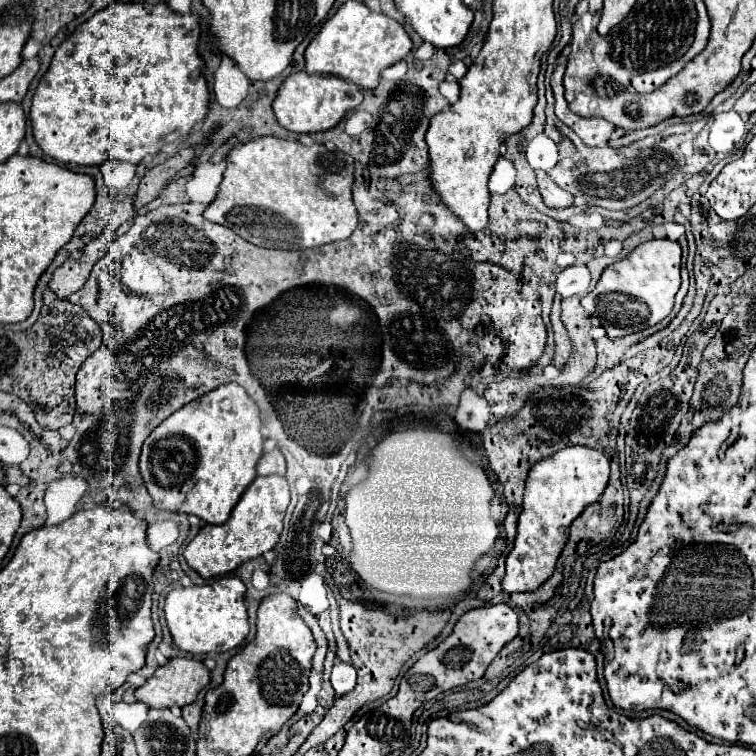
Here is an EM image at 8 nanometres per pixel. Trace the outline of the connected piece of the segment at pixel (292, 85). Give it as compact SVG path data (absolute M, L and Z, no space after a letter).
M305 71L289 75L273 101L273 111L281 127L293 133L319 133L333 129L349 111L363 101L363 93L355 83L329 75L309 75Z

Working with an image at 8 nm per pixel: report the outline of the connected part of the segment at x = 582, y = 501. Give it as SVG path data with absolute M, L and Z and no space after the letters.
M565 447L531 467L525 481L525 499L519 515L515 545L505 563L503 589L507 593L535 591L553 575L555 563L569 539L569 525L585 511L587 505L599 501L607 483L609 459L603 451L589 447Z

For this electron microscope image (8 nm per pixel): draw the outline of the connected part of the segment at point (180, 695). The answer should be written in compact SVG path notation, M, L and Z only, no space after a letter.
M175 657L175 659L169 659L167 665L157 667L153 677L147 679L143 687L135 689L135 699L153 709L167 709L173 705L183 707L183 705L193 703L197 699L199 691L209 685L209 681L211 681L209 669L201 661L187 659L187 657Z

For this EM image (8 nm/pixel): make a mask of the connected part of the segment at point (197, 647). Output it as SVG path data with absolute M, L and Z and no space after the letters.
M223 577L209 585L177 587L165 597L165 619L175 645L191 655L225 653L235 649L249 633L247 609L243 603L245 585L239 577Z

